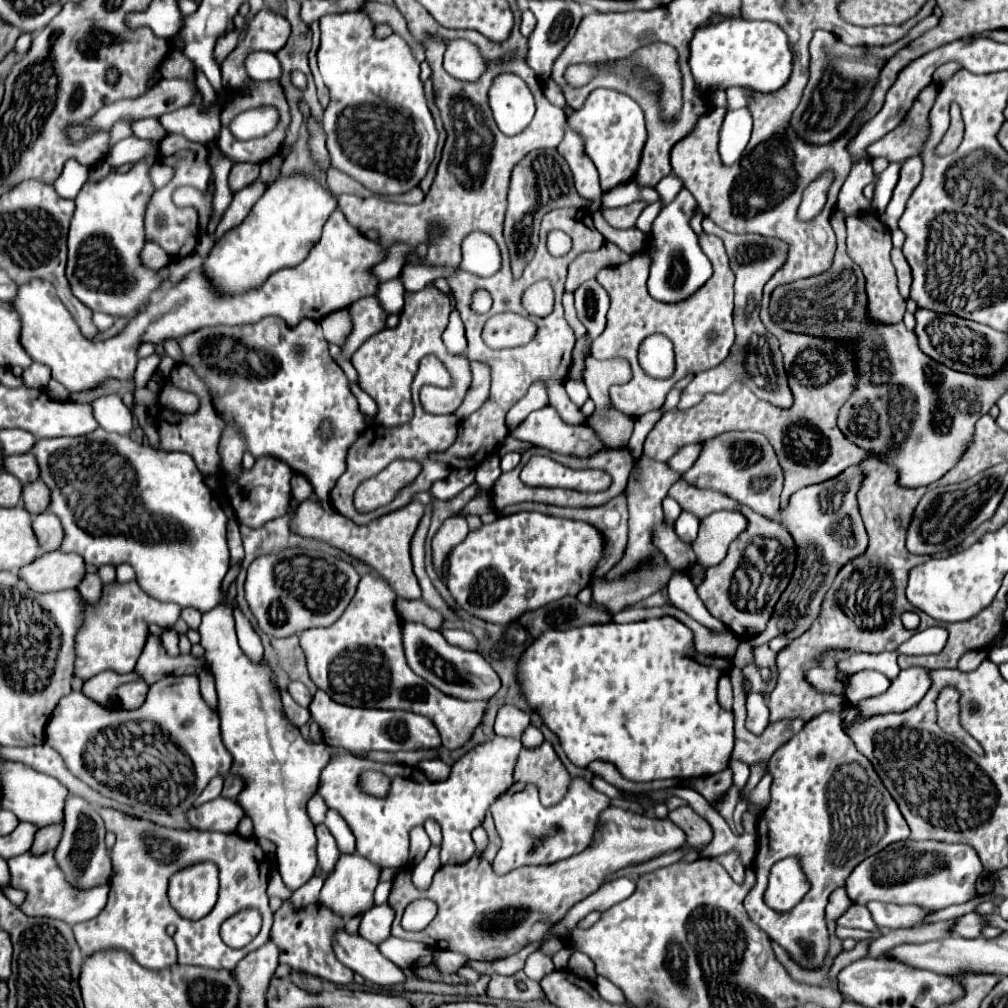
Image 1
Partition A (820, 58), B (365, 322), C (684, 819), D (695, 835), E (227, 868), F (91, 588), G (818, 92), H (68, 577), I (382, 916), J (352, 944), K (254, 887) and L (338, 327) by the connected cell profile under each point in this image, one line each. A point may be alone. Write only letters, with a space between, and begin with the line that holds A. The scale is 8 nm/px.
A G
B
C D
E K
F
H
I
J
L

